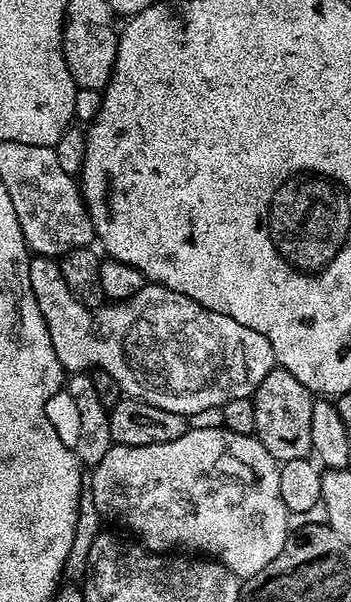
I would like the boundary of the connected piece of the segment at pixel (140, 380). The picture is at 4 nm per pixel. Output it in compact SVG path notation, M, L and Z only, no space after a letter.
M36 256L32 258L30 264L30 288L34 292L34 300L38 300L38 312L42 312L42 320L46 320L46 328L50 332L50 344L54 344L54 352L65 371L92 372L101 370L106 372L118 383L121 395L137 398L146 404L154 404L154 408L166 408L166 412L178 412L187 416L202 412L206 408L222 407L235 398L251 398L256 393L258 384L262 384L262 380L277 365L274 352L270 348L270 340L266 340L266 336L262 336L262 332L254 332L254 328L246 328L246 324L238 324L238 320L230 320L230 316L222 316L222 312L202 308L202 304L198 304L184 294L174 292L165 286L146 284L142 288L142 292L134 292L134 296L130 296L125 302L105 304L95 310L91 306L84 306L73 296L70 288L66 288L66 280L62 280L60 263L57 259Z

